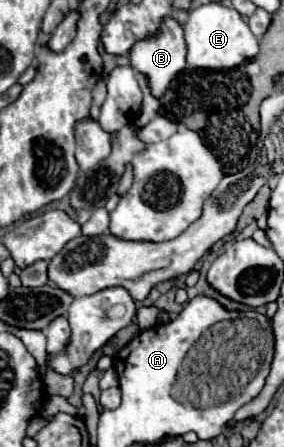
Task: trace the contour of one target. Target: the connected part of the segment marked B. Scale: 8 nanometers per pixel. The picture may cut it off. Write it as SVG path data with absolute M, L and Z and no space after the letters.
M165 18L163 20L163 28L159 32L159 36L155 38L149 38L149 40L139 40L133 48L131 48L131 54L129 54L129 66L141 74L147 76L147 82L149 82L149 90L155 98L161 98L165 94L165 90L169 88L169 84L177 78L177 74L181 70L185 70L187 62L185 62L185 40L183 40L183 28L171 20L171 18Z

